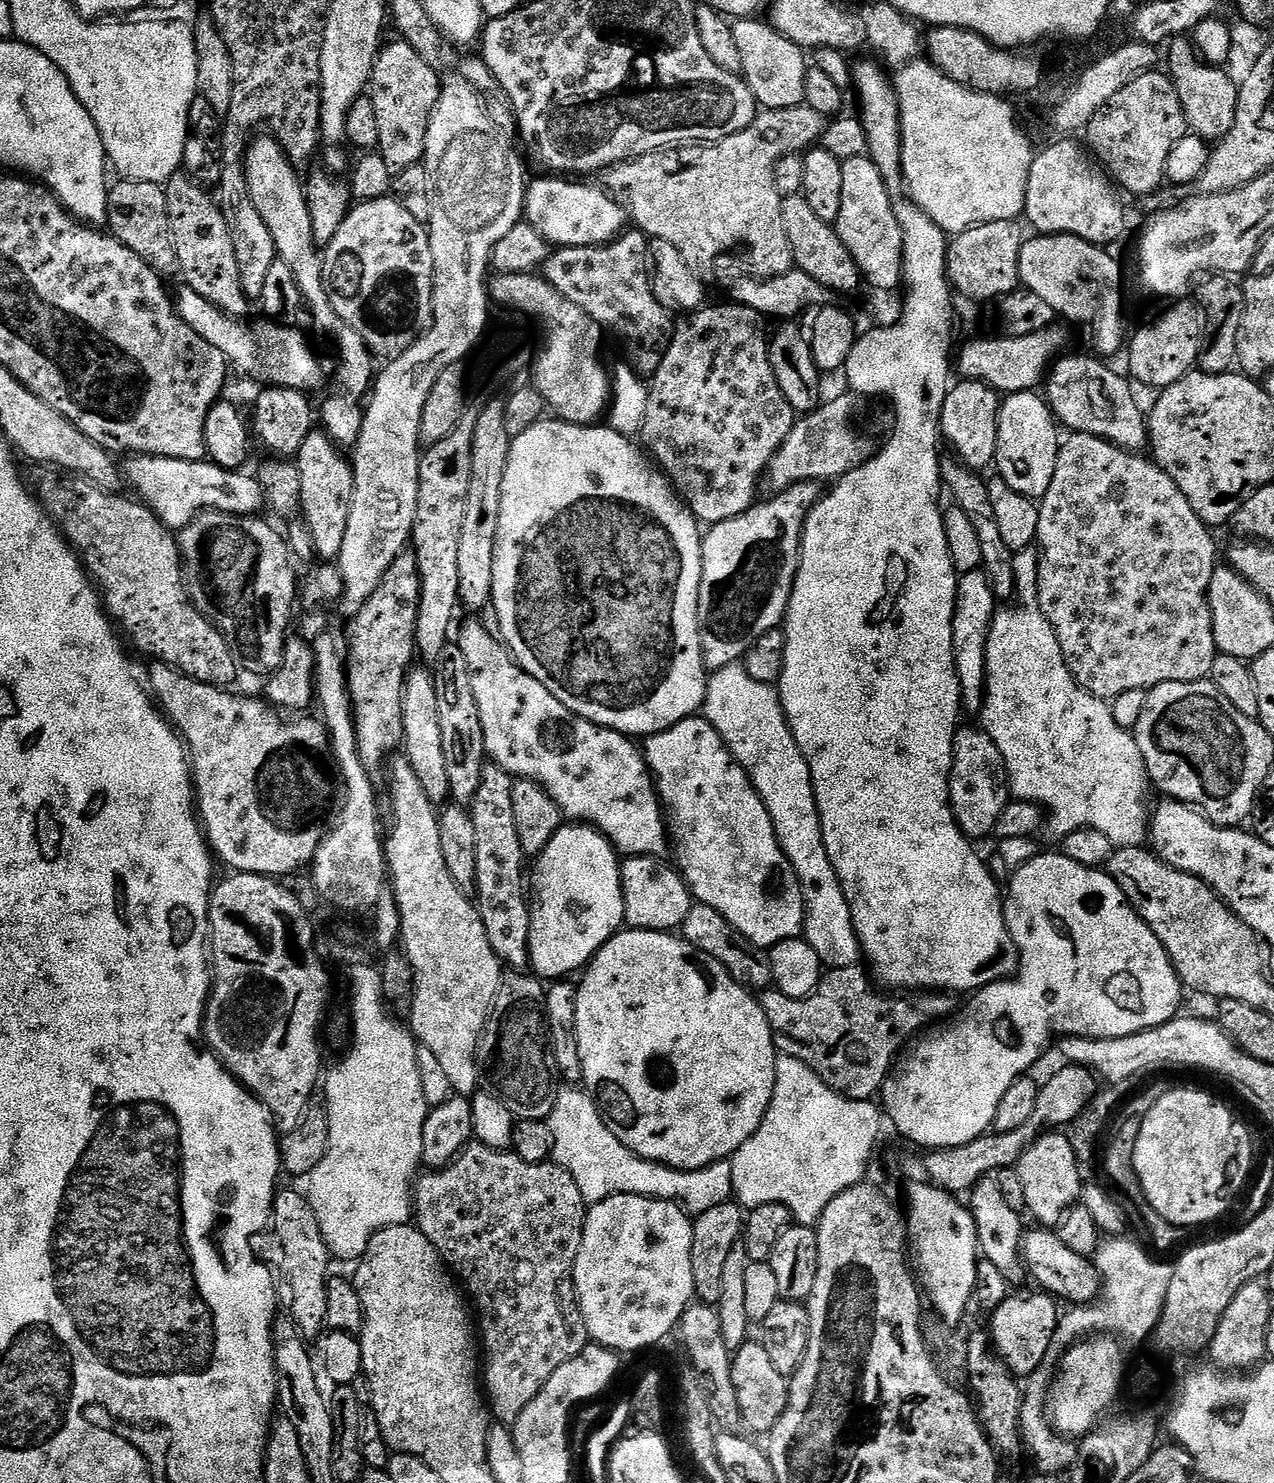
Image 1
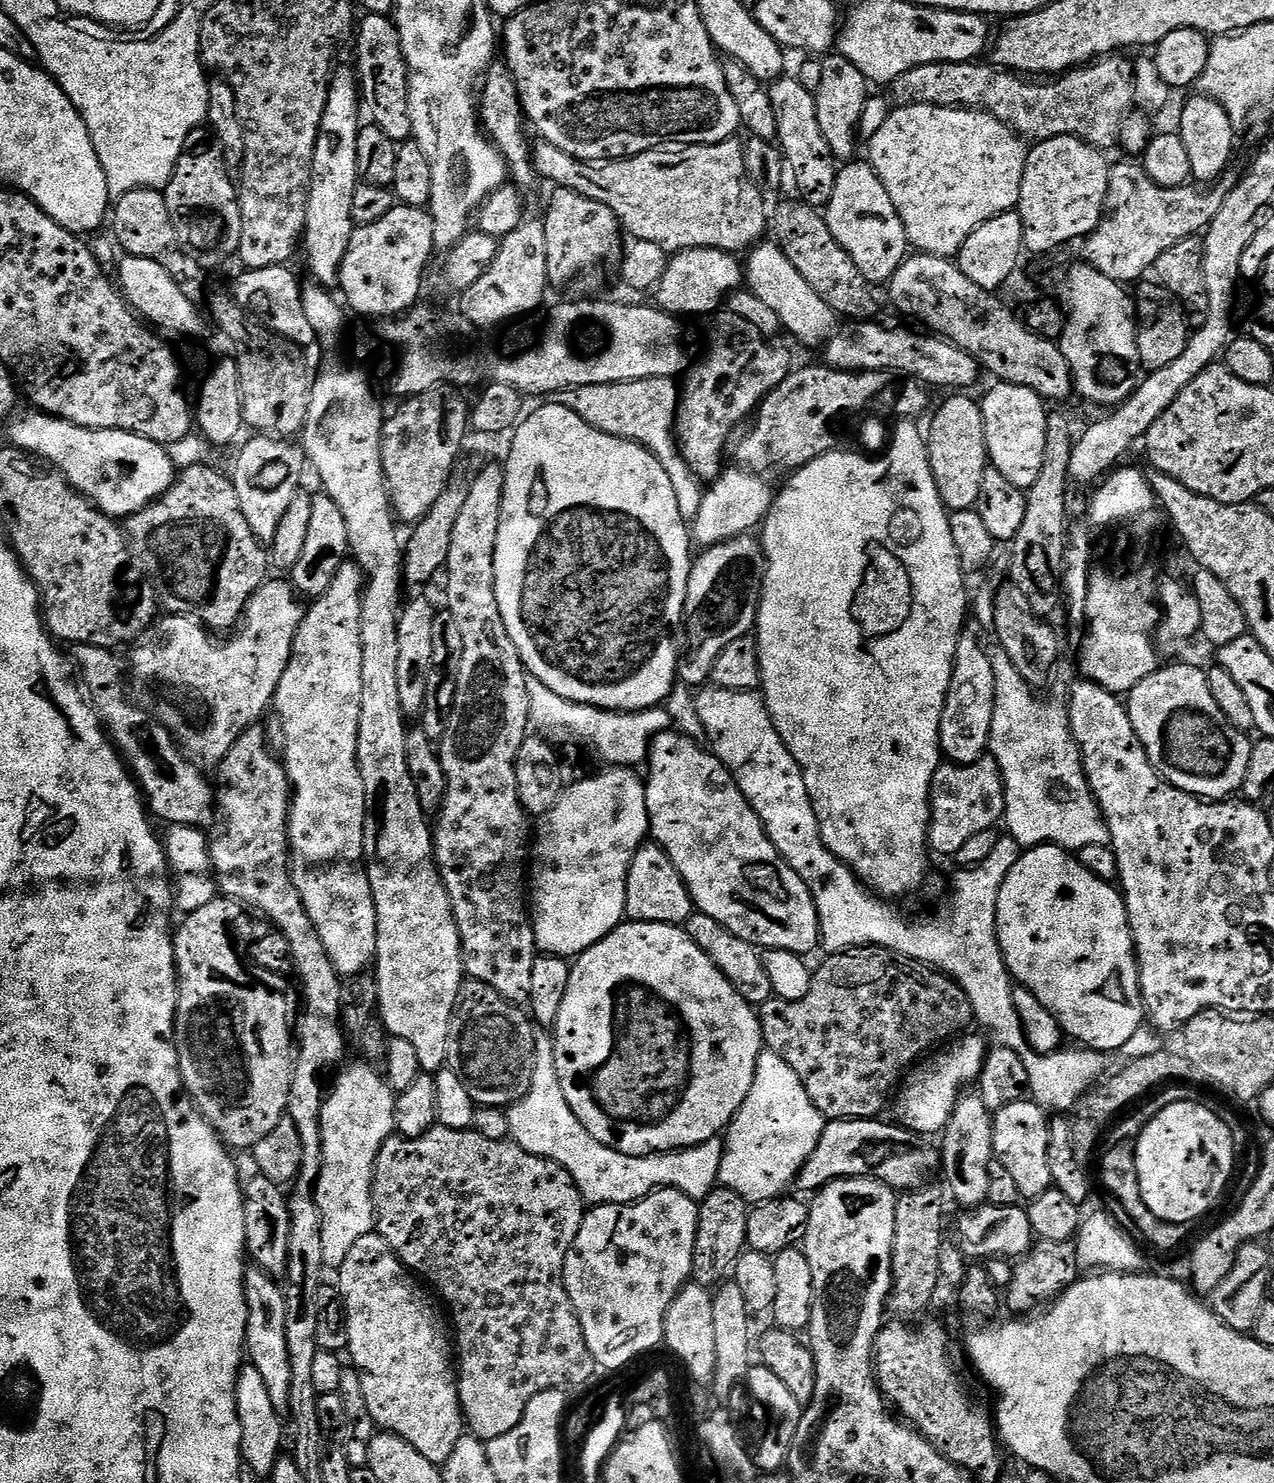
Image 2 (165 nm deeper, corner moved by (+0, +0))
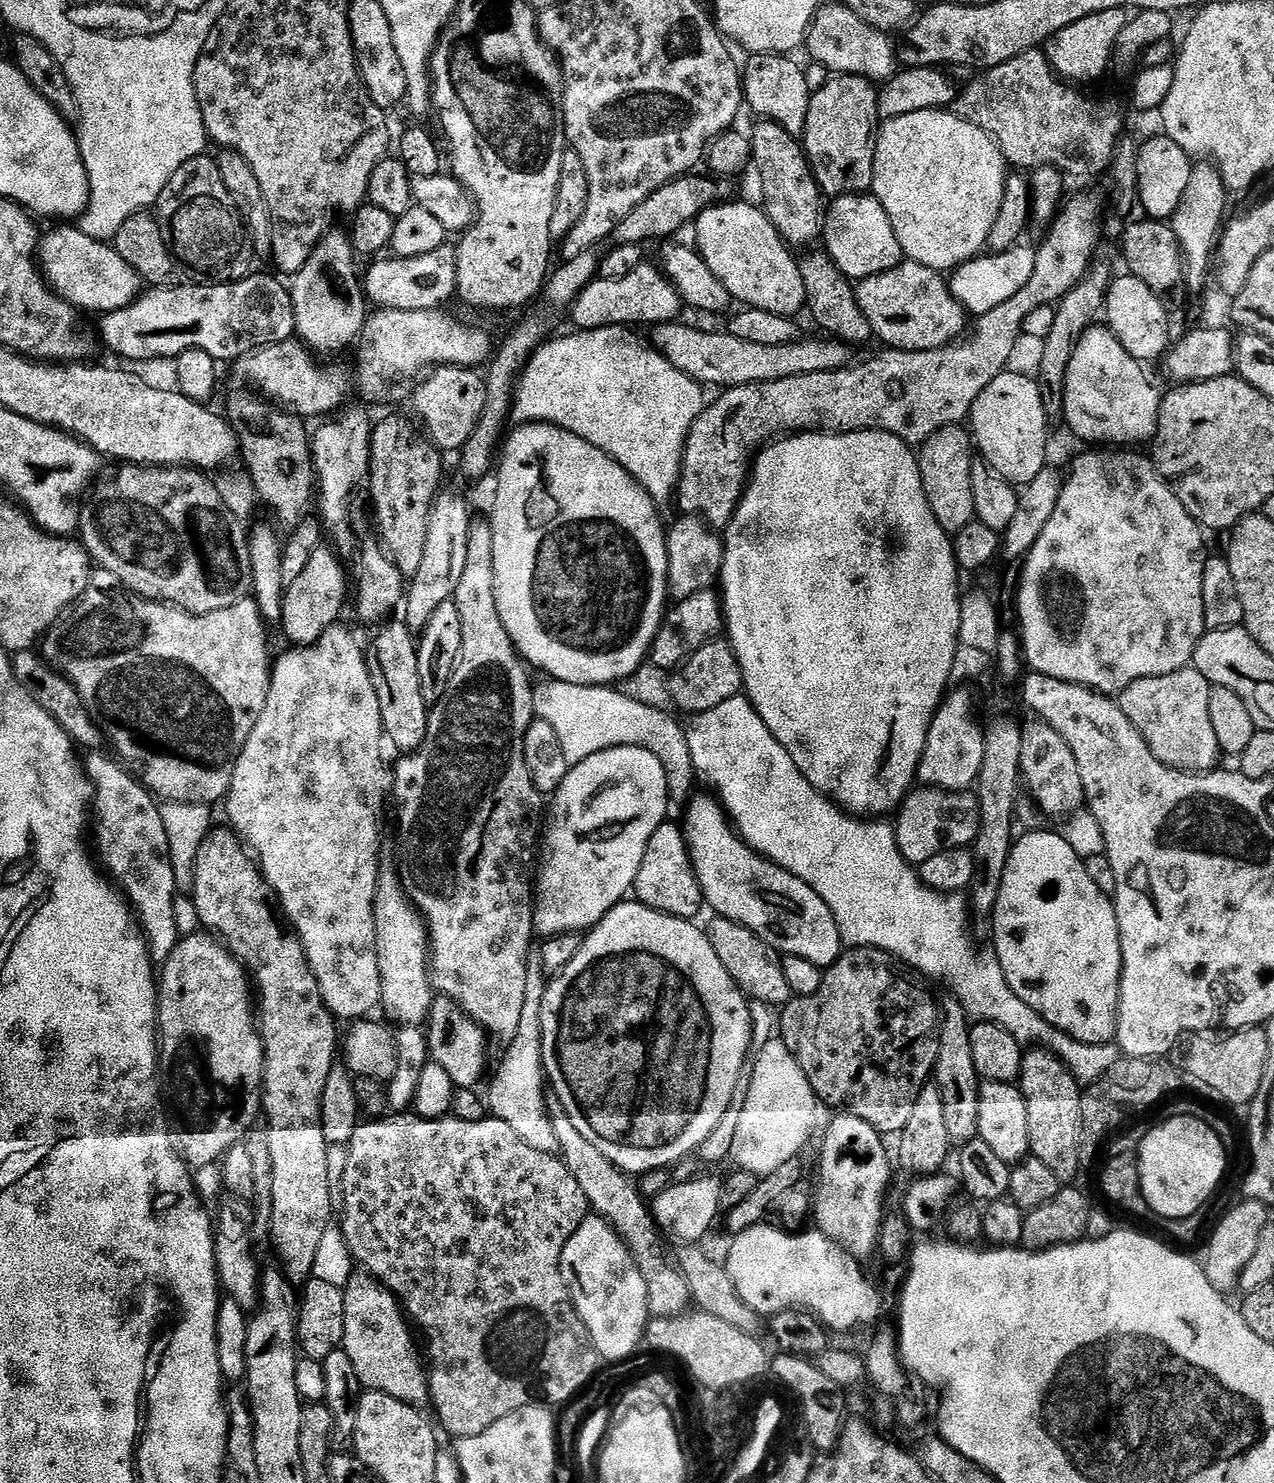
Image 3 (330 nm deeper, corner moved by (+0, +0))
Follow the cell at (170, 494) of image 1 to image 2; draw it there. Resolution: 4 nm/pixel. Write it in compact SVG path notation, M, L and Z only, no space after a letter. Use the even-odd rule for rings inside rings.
M32 410L29 416L18 416L7 425L8 436L12 439L9 441L61 472L69 484L91 500L105 516L127 518L138 514L166 494L176 481L178 467L168 453L171 451L150 438L113 428L83 428L39 410Z

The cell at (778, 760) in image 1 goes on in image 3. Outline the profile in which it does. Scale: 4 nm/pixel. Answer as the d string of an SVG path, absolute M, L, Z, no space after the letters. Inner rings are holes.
M741 694L730 698L722 702L722 706L714 706L714 710L695 713L689 720L692 721L687 722L686 731L695 775L701 781L704 779L706 783L716 787L715 795L745 844L767 860L775 862L779 868L802 878L802 882L806 882L806 886L810 886L810 890L814 890L814 894L818 894L818 898L822 898L822 902L830 906L830 914L834 914L840 939L845 945L854 948L881 948L883 952L890 952L893 957L899 958L921 977L933 976L936 980L945 980L956 995L953 997L973 1021L997 1024L1014 1034L1014 1038L1022 1046L1039 1046L1052 1052L1069 1068L1081 1085L1087 1086L1102 1079L1120 1061L1122 1053L1115 1043L1078 1042L1050 1026L1050 1022L1046 1022L1046 1018L1042 1018L1038 1010L1026 1006L1026 1002L1022 1002L1022 998L1018 998L1014 990L1010 990L995 951L979 952L976 949L976 940L972 937L971 926L968 925L969 901L964 901L963 895L945 895L924 885L919 871L902 858L896 841L896 830L891 823L877 822L872 818L857 818L833 804L814 786L810 786L802 770L794 766L794 758L790 758L790 754L786 754L774 734L770 734L766 722L762 722L747 696Z

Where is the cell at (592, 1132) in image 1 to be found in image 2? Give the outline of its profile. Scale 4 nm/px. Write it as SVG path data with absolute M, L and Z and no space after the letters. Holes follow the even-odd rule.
M541 1039L536 1046L536 1073L533 1074L532 1083L536 1085L527 1093L523 1100L517 1101L507 1109L509 1137L522 1150L526 1150L535 1156L541 1156L547 1160L553 1160L560 1164L574 1178L578 1190L583 1194L589 1205L597 1204L634 1204L638 1200L649 1196L661 1188L673 1188L682 1194L686 1194L691 1200L702 1201L717 1187L720 1179L720 1167L722 1166L722 1154L724 1153L724 1141L717 1138L696 1144L693 1148L682 1148L674 1152L658 1152L654 1156L627 1156L602 1142L598 1142L578 1122L574 1110L565 1102L562 1094L562 1086L558 1082L556 1063L554 1062L554 1047L551 1039Z

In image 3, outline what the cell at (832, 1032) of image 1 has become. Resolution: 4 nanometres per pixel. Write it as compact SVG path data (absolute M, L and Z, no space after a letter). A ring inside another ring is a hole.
M849 947L841 951L840 957L827 968L822 978L822 986L814 990L809 996L797 996L790 1003L784 1005L780 1016L779 1039L790 1050L790 1054L802 1066L810 1086L814 1090L817 1101L828 1108L836 1108L837 1113L847 1114L854 1118L862 1118L862 1122L870 1122L881 1134L898 1134L906 1126L906 1121L912 1117L914 1102L918 1102L918 1094L922 1094L925 1084L933 1079L936 1071L936 1059L940 1049L940 1026L942 1023L942 1008L936 1000L919 984L921 981L903 963L897 962L892 953L883 952L881 948L854 948Z

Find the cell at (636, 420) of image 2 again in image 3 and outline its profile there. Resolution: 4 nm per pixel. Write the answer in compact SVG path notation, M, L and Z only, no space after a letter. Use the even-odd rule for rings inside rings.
M624 326L618 328L589 328L573 331L573 336L560 336L557 340L552 338L541 344L536 349L536 353L528 360L528 365L524 367L524 373L520 376L520 383L516 386L516 394L512 401L511 419L516 422L556 424L559 428L565 428L567 432L572 432L578 438L590 442L595 448L605 452L611 460L619 462L651 494L652 499L656 502L656 507L664 510L667 509L666 506L671 500L673 503L674 497L677 495L680 482L680 464L684 460L684 443L688 440L688 432L694 426L694 422L706 407L705 389L684 374L682 370L678 370L677 366L672 366L661 352L656 351L651 343L645 342L643 344L632 332L635 331Z

